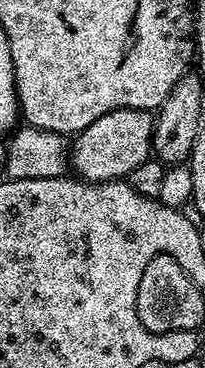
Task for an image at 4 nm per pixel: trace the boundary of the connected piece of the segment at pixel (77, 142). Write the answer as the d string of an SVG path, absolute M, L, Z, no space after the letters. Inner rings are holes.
M120 108L104 112L100 120L92 120L73 139L68 150L68 162L73 173L87 182L117 182L129 179L131 172L152 158L154 124L151 111Z

